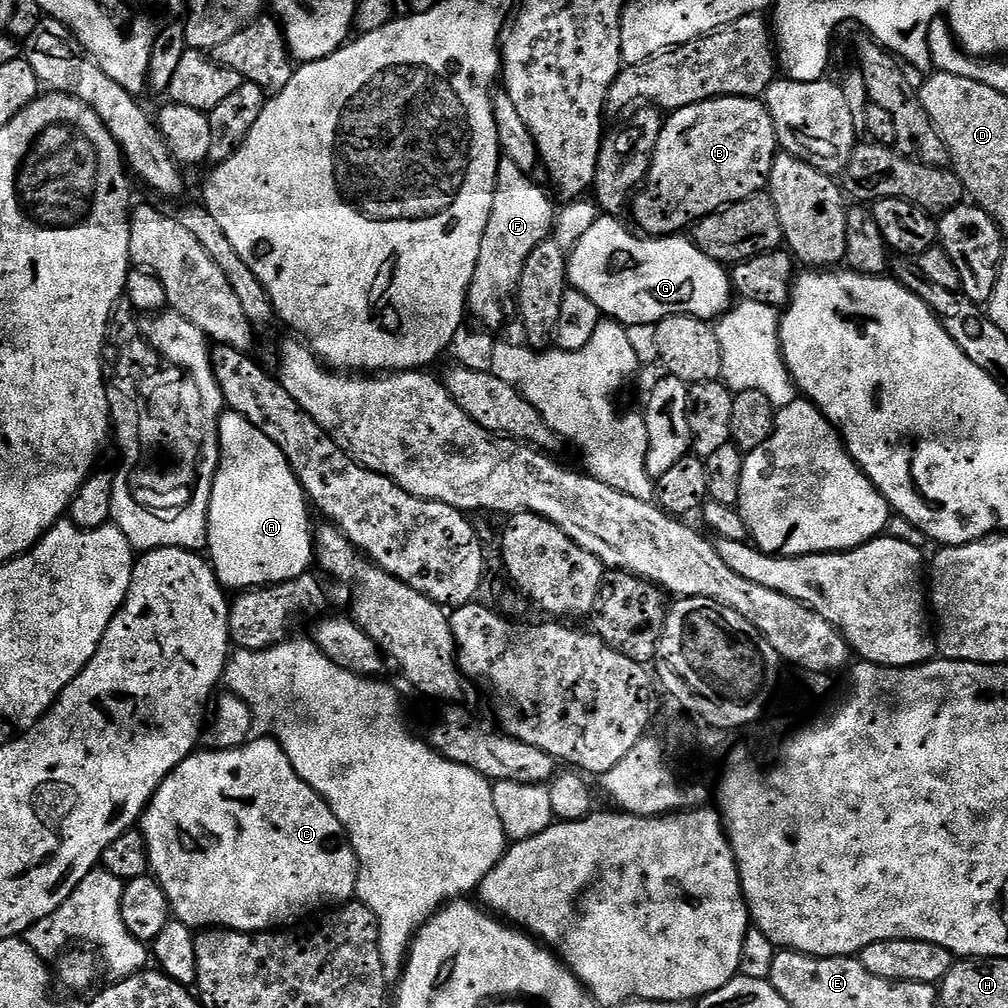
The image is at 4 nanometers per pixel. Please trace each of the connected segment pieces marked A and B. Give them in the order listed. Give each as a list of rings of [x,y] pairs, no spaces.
[[[231,410],[225,411],[220,417],[220,473],[214,486],[214,494],[210,502],[210,514],[206,517],[208,521],[208,542],[206,545],[207,555],[210,557],[210,563],[216,569],[216,577],[225,589],[247,590],[249,588],[263,588],[270,584],[281,584],[287,580],[293,580],[299,576],[305,575],[309,571],[308,567],[314,564],[314,523],[308,517],[308,508],[310,512],[310,501],[304,494],[304,488],[300,484],[300,479],[294,474],[286,454],[278,445],[270,440],[258,426],[254,426],[246,418],[239,416],[237,412]]]
[[[723,96],[679,108],[665,119],[648,178],[630,205],[635,227],[652,238],[675,236],[711,212],[763,193],[777,155],[774,122],[759,99]]]

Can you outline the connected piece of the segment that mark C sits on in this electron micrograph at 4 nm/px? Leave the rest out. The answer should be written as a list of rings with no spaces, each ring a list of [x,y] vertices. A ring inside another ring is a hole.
[[[253,738],[241,748],[216,748],[212,752],[197,750],[169,774],[160,784],[160,789],[152,796],[142,817],[142,831],[148,843],[148,867],[156,877],[162,890],[166,890],[168,901],[172,903],[172,915],[193,930],[213,928],[233,928],[236,932],[266,932],[292,926],[295,920],[311,914],[315,908],[327,904],[339,906],[351,901],[357,895],[356,882],[358,865],[352,841],[344,834],[344,827],[332,812],[332,807],[319,796],[294,770],[282,744],[273,738]]]

